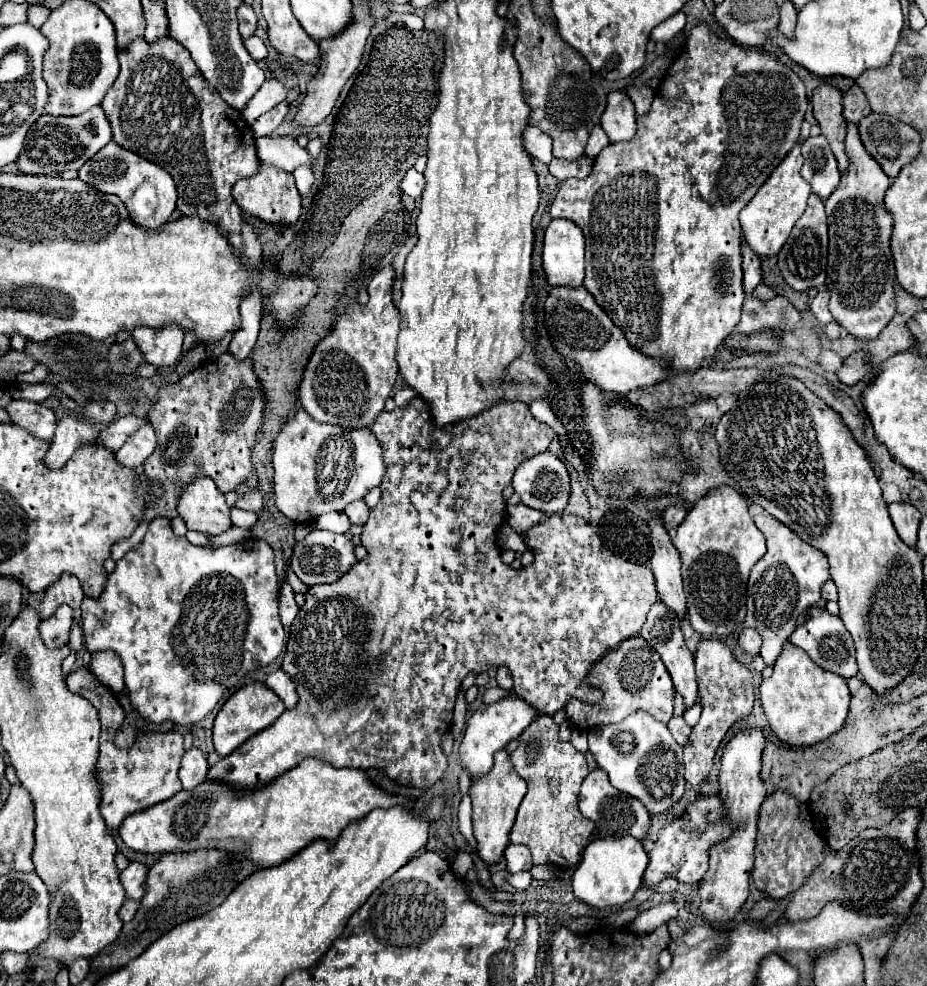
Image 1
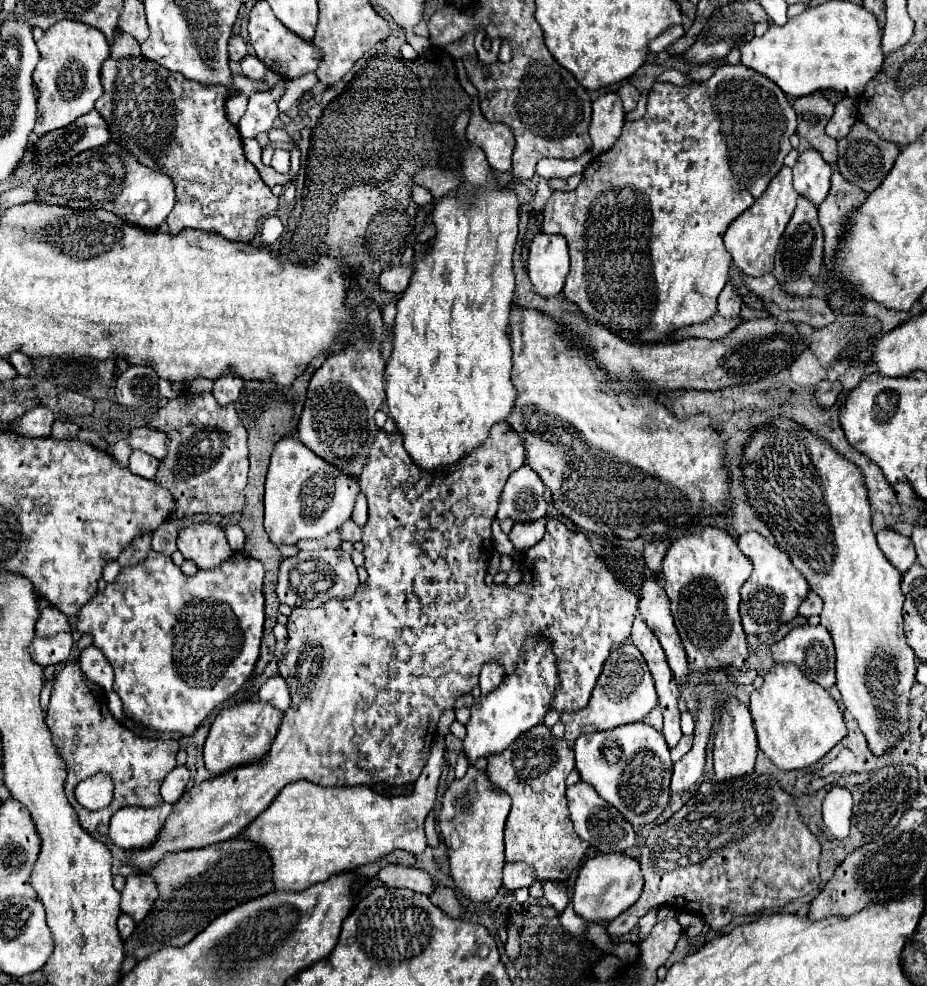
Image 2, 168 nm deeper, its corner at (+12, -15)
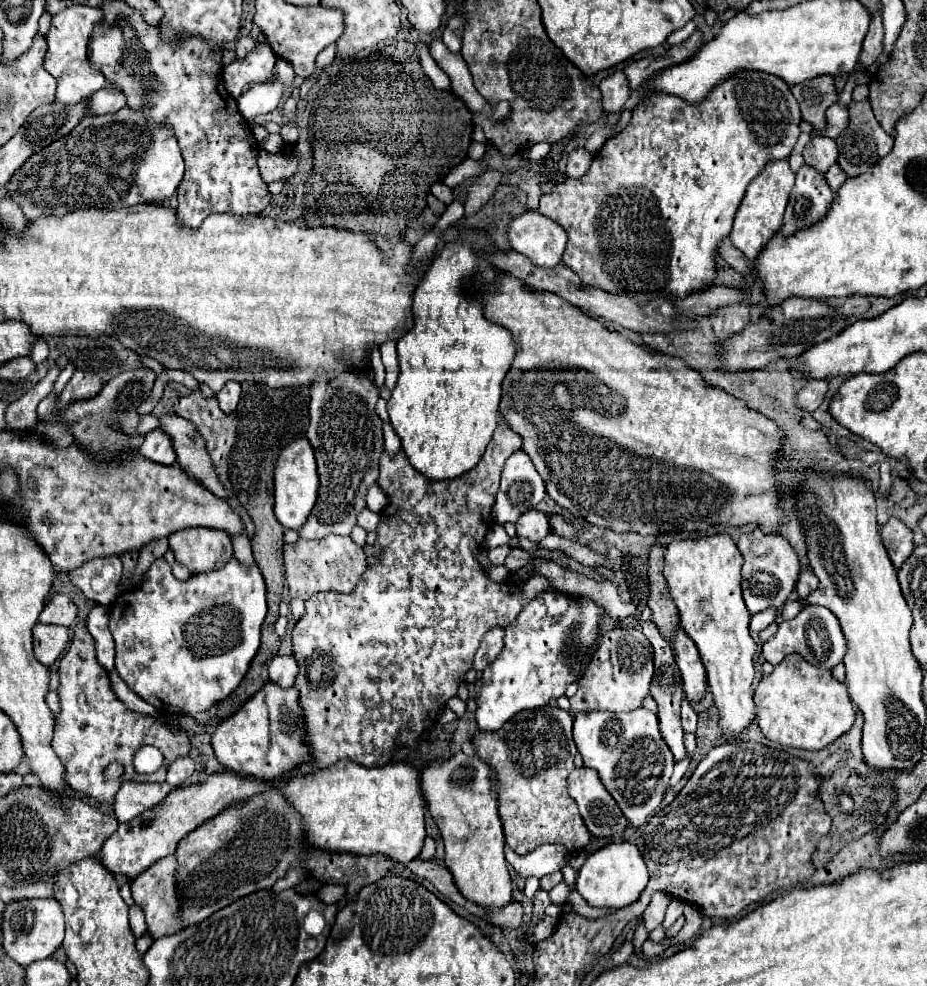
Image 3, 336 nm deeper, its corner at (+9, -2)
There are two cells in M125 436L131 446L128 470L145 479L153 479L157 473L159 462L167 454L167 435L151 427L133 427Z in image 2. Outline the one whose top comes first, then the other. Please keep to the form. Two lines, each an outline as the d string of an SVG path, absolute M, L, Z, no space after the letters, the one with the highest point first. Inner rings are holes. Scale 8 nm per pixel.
M148 426L138 428L130 427L131 430L127 432L127 436L124 439L131 446L131 450L147 452L159 461L165 458L167 454L167 435L164 435L163 432L157 432L157 430Z
M141 450L132 451L131 457L129 458L128 470L135 475L141 476L141 478L153 479L157 473L160 461L147 452Z

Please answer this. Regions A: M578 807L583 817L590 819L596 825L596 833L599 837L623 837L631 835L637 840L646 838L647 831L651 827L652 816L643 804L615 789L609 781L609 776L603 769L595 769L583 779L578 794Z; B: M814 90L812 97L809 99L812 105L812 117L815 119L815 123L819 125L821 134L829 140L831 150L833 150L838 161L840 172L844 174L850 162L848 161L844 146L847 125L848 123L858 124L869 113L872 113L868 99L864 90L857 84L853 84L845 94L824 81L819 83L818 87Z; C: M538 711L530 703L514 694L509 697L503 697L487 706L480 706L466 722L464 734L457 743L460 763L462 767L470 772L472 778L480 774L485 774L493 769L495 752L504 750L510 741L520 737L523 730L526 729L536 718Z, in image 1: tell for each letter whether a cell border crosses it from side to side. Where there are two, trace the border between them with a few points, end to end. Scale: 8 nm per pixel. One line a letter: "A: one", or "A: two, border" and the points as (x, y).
A: one
B: two, border (844, 94), (842, 114), (848, 122)
C: one

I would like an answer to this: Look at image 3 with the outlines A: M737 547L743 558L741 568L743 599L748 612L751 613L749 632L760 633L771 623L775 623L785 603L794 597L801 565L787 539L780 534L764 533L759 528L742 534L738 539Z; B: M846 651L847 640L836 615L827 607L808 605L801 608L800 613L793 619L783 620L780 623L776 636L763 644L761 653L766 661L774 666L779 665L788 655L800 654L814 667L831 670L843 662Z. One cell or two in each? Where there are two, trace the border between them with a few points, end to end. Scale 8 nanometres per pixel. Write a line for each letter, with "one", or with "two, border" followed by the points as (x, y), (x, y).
A: two, border (779, 612), (775, 608), (769, 607), (751, 616)
B: one

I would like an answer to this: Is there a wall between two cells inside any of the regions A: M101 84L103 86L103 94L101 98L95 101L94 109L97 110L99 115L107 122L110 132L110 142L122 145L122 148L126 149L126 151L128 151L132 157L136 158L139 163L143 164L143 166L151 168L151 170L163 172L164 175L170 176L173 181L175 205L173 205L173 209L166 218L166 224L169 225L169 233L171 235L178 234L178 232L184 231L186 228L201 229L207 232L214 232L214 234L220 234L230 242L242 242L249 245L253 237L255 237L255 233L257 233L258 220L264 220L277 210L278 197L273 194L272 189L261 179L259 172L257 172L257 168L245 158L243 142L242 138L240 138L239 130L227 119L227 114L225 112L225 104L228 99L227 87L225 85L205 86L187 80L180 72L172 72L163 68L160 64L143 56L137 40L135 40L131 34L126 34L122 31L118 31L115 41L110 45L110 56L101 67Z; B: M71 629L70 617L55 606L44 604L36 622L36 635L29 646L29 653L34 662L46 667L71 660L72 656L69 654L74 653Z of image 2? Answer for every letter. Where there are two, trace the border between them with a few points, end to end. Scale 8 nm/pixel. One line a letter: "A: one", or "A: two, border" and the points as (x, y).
A: one
B: two, border (69, 632), (60, 631), (48, 636), (35, 635)

